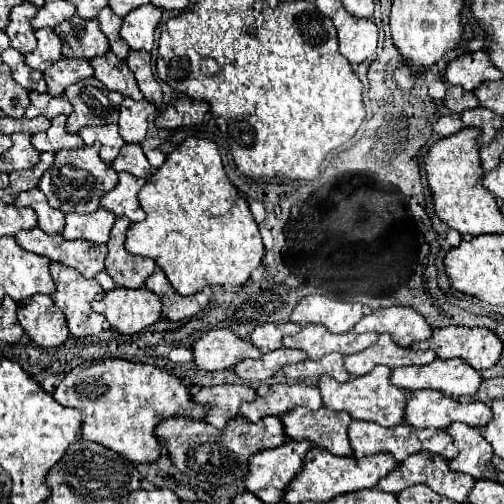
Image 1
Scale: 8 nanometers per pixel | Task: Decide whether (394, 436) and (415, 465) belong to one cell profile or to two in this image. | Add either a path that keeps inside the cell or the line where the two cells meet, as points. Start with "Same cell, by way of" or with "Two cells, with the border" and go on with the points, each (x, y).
Two cells, with the border (397, 463), (402, 463), (407, 460), (407, 457), (420, 452), (444, 457), (444, 460), (448, 462)

